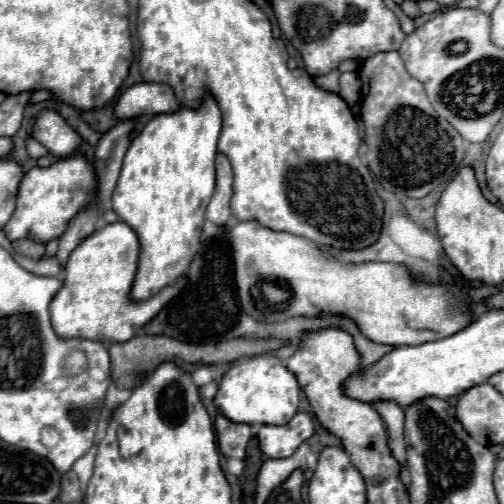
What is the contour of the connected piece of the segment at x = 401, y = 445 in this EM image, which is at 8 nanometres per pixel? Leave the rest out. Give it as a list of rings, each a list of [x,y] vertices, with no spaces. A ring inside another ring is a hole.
[[[382,401],[376,403],[374,409],[378,411],[378,415],[384,421],[386,433],[388,433],[388,445],[392,455],[398,459],[400,463],[400,479],[406,485],[406,489],[410,487],[410,473],[406,467],[406,443],[404,443],[404,411],[390,401]]]

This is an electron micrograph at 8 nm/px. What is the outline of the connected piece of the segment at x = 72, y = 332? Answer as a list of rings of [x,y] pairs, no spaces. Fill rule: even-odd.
[[[122,221],[110,223],[88,235],[70,253],[64,265],[64,279],[60,291],[50,301],[50,321],[54,333],[60,339],[90,339],[108,343],[122,343],[132,339],[136,329],[146,325],[184,285],[186,277],[178,279],[176,285],[162,289],[148,301],[134,303],[128,297],[138,265],[138,237]]]

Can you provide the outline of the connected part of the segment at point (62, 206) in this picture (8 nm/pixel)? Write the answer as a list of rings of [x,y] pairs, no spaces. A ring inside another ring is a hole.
[[[80,155],[66,157],[56,161],[54,165],[42,169],[34,167],[28,173],[24,173],[18,195],[16,195],[16,209],[10,217],[10,221],[4,225],[6,237],[10,241],[32,237],[34,241],[48,243],[66,231],[68,221],[96,195],[96,175],[92,169],[92,163],[86,161]]]

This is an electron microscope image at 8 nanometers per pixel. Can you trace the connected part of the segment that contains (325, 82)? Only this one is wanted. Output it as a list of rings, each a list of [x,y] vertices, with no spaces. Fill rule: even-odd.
[[[322,75],[322,77],[316,77],[314,83],[320,85],[322,89],[326,89],[326,91],[338,93],[338,75]]]

